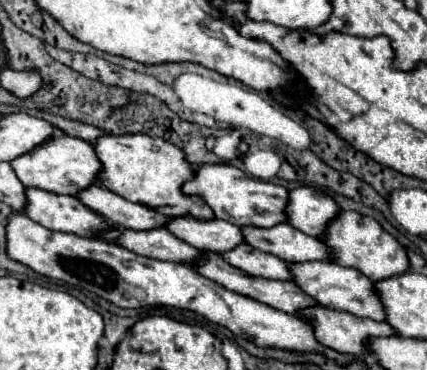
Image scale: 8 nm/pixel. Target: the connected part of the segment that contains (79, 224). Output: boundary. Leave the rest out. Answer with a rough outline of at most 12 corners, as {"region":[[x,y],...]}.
{"region":[[25,188],[25,216],[95,238],[111,226],[75,196]]}

